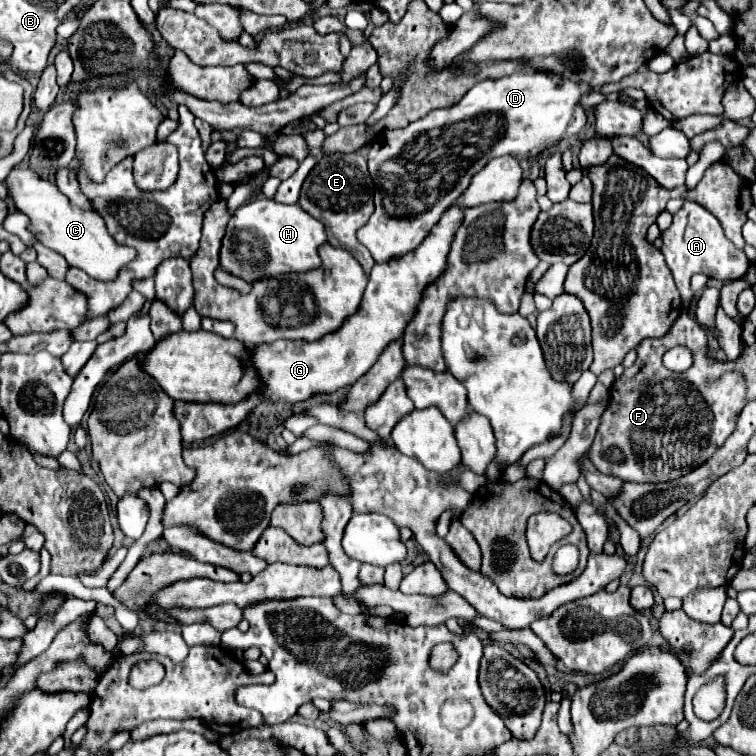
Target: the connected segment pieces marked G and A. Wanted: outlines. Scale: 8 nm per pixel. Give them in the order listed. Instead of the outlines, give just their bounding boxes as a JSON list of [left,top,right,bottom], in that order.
[[252,204,464,402],[662,202,750,302]]

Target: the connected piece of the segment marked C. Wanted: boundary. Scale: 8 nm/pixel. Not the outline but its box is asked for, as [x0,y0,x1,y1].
[6,166,136,282]

